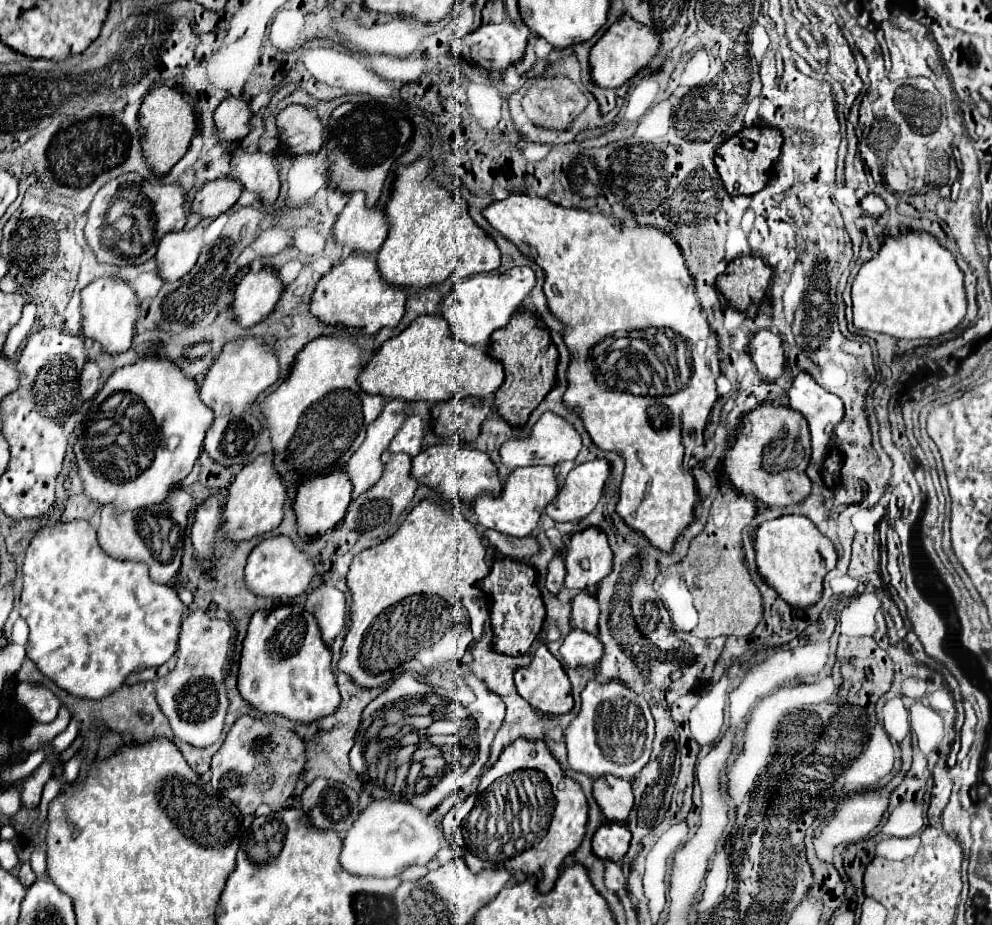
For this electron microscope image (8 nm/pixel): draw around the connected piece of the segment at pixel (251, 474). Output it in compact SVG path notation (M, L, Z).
M259 455L253 463L245 465L229 487L229 499L225 503L223 529L235 541L251 539L255 535L275 529L283 519L283 505L287 501L287 487L281 481L277 469L273 469L273 455Z

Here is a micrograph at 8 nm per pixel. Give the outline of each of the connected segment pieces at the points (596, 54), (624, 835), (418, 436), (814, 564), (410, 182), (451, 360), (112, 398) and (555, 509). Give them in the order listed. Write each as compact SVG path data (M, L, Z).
M621 15L593 45L591 49L591 75L599 87L621 87L627 79L631 79L641 67L645 67L659 49L659 37L645 27L643 23L635 21L631 15Z
M605 821L593 835L593 853L601 859L621 861L631 845L631 831L625 825Z
M411 415L411 417L407 417L403 427L391 441L389 451L391 453L407 453L407 455L415 457L421 451L421 443L423 443L423 421L421 421L421 417Z
M785 515L759 525L755 533L757 567L761 577L793 607L809 607L819 601L823 577L835 569L837 553L831 541L801 515Z
M419 157L411 165L397 167L391 201L385 207L389 237L379 251L377 265L383 279L397 287L429 287L443 283L453 271L461 277L491 273L499 269L495 241L469 217L467 201L453 197L437 185L431 159Z
M421 315L397 337L387 339L371 357L359 375L359 385L365 393L385 395L405 401L447 401L457 393L461 397L487 397L503 383L503 365L489 355L487 349L465 345L451 335L449 323L441 315Z
M143 357L133 365L117 369L89 401L83 433L79 435L81 443L77 443L77 471L87 497L101 505L113 503L121 511L141 509L163 501L173 485L191 473L211 421L213 411L201 401L197 383L187 377L175 361Z
M595 459L577 465L565 479L557 497L547 505L545 513L559 523L587 517L603 493L603 485L609 477L609 461Z

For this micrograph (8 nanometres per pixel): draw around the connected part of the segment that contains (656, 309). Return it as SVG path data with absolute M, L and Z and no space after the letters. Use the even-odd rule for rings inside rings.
M513 193L511 197L489 205L483 215L493 229L513 241L525 257L531 257L545 271L547 279L543 289L547 305L551 313L559 321L563 321L565 327L569 323L569 331L565 331L563 335L571 351L567 375L569 389L565 391L563 401L579 411L585 421L585 429L599 449L619 453L625 459L625 475L621 481L617 513L629 527L641 531L651 541L651 545L659 547L665 553L671 553L677 537L695 519L695 503L699 499L695 477L683 469L683 419L697 417L695 433L703 435L711 409L719 399L715 379L721 375L717 355L719 341L709 323L705 319L699 319L701 307L695 295L695 281L687 271L679 245L675 245L669 233L665 233L665 247L673 249L665 249L663 257L649 257L649 235L647 239L645 235L637 235L619 219L583 209L565 209L545 197L531 197L525 193ZM645 329L671 329L683 339L683 345L677 345L675 353L671 355L675 357L675 361L671 361L669 355L661 357L657 353L657 347L653 347L645 339L639 339L639 345L625 347L623 357L631 355L633 367L623 365L623 359L617 361L617 355L621 355L621 345L617 345L619 331Z

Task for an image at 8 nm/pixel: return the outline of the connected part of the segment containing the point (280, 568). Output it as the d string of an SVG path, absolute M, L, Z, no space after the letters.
M277 535L263 539L249 555L247 565L245 565L245 583L247 587L257 593L257 595L267 595L267 597L299 597L303 595L311 581L315 577L315 565L311 557L301 551L289 537Z

